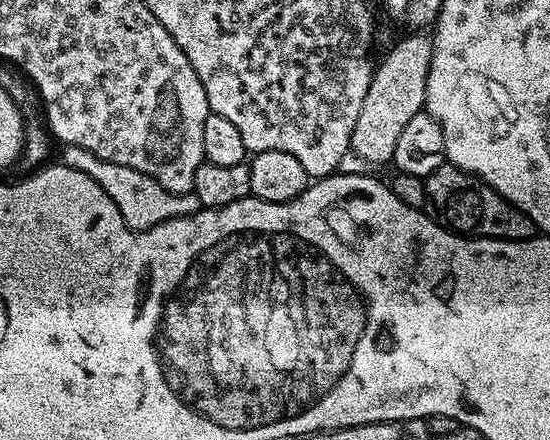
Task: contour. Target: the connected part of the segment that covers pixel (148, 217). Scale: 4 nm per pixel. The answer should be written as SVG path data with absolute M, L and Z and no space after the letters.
M67 144L61 151L61 164L72 170L80 170L84 174L88 174L88 178L97 182L104 190L104 194L108 194L108 198L112 198L112 202L116 202L116 210L120 210L120 214L129 228L145 230L157 224L163 224L164 221L172 218L190 216L202 208L200 198L196 198L194 192L164 190L164 186L160 186L160 182L156 182L148 174L140 174L140 170L132 170L132 166L120 166L116 162L96 158L96 154L84 150L82 146Z

